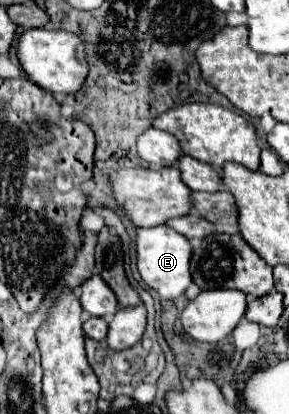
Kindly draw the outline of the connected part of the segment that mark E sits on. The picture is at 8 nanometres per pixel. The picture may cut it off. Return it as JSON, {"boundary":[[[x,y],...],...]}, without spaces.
{"boundary":[[[158,225],[150,229],[138,229],[138,271],[142,279],[160,293],[164,299],[176,299],[184,295],[188,285],[192,283],[192,273],[190,273],[190,257],[192,257],[192,245],[190,241],[174,231],[168,225]]]}

